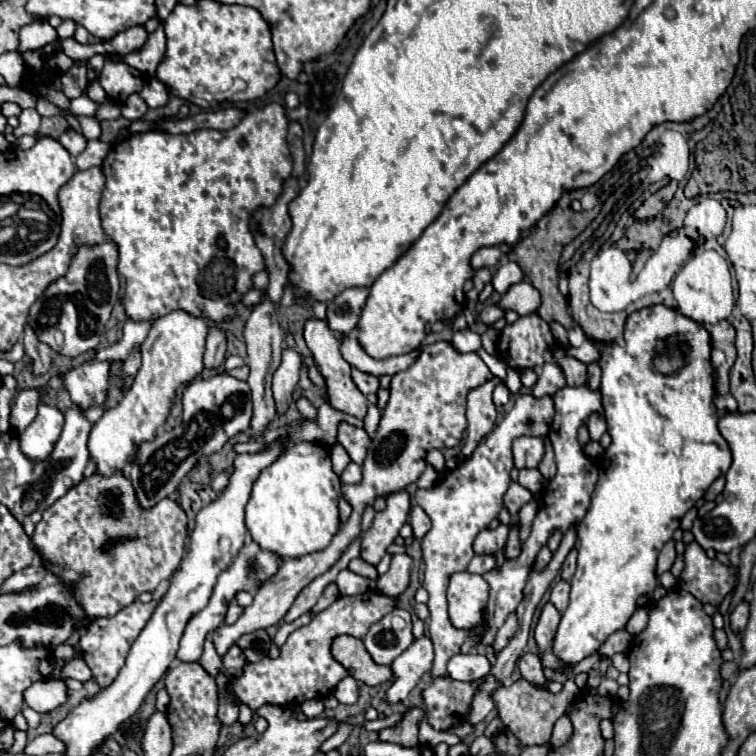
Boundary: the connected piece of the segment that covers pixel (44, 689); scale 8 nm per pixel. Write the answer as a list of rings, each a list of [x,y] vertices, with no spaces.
[[[41,679],[25,691],[25,703],[37,713],[49,713],[67,703],[67,685],[61,679]]]

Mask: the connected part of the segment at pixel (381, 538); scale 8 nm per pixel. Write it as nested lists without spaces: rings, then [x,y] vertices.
[[[397,491],[387,495],[387,507],[375,513],[373,525],[363,533],[361,559],[371,565],[377,565],[385,555],[385,549],[395,541],[401,527],[407,523],[411,509],[411,497],[407,491]]]

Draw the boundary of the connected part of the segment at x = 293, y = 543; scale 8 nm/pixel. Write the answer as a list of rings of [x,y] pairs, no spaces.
[[[291,445],[287,451],[253,483],[251,497],[245,505],[245,525],[253,537],[253,541],[263,549],[271,551],[279,557],[301,557],[307,553],[315,553],[325,549],[333,535],[339,531],[339,509],[337,509],[337,499],[339,499],[339,487],[341,481],[331,469],[331,459],[327,449],[321,445],[307,445],[309,449],[299,449],[301,445]]]

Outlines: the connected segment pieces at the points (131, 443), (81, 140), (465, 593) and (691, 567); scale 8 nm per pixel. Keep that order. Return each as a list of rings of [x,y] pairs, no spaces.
[[[171,311],[153,321],[147,339],[141,343],[143,365],[135,377],[133,387],[125,393],[117,407],[107,409],[93,425],[89,435],[91,457],[97,459],[97,473],[113,475],[133,463],[143,441],[151,441],[157,429],[167,421],[173,405],[175,389],[187,385],[203,371],[203,349],[207,337],[207,319],[189,315],[187,311]]]
[[[67,129],[65,133],[61,133],[59,141],[61,141],[61,145],[63,145],[73,157],[77,157],[77,155],[85,149],[85,145],[87,145],[87,139],[83,137],[83,133],[79,133],[79,131],[75,131],[75,129]]]
[[[467,571],[455,573],[451,577],[449,589],[449,619],[457,629],[471,631],[483,625],[483,611],[489,599],[489,585],[481,575]]]
[[[697,541],[689,543],[683,553],[685,569],[679,587],[695,595],[701,603],[719,605],[737,583],[735,567],[727,567],[717,559],[709,559]]]

